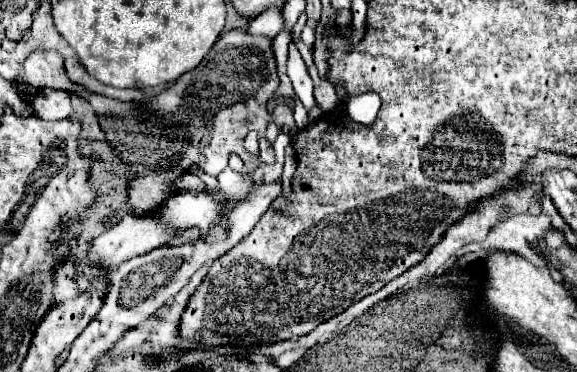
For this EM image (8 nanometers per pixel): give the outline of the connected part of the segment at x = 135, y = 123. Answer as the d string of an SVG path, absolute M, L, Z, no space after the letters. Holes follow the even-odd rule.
M233 30L229 34L223 34L211 48L209 56L191 72L183 74L171 88L163 90L155 98L139 100L139 102L117 102L111 98L105 98L101 94L93 94L85 88L77 88L75 92L85 96L95 114L99 116L99 126L105 130L105 138L121 150L123 160L129 162L135 168L137 178L129 184L129 202L137 214L149 212L155 208L163 196L167 198L175 188L169 188L169 184L187 172L191 166L203 168L211 176L219 176L223 168L227 168L229 154L239 154L247 164L253 168L257 166L257 160L249 156L243 148L243 138L249 130L263 132L271 120L267 112L267 100L273 96L273 92L279 86L277 70L275 70L275 58L271 50L271 40L263 36L247 36L245 30ZM251 118L249 124L243 124L243 120Z

